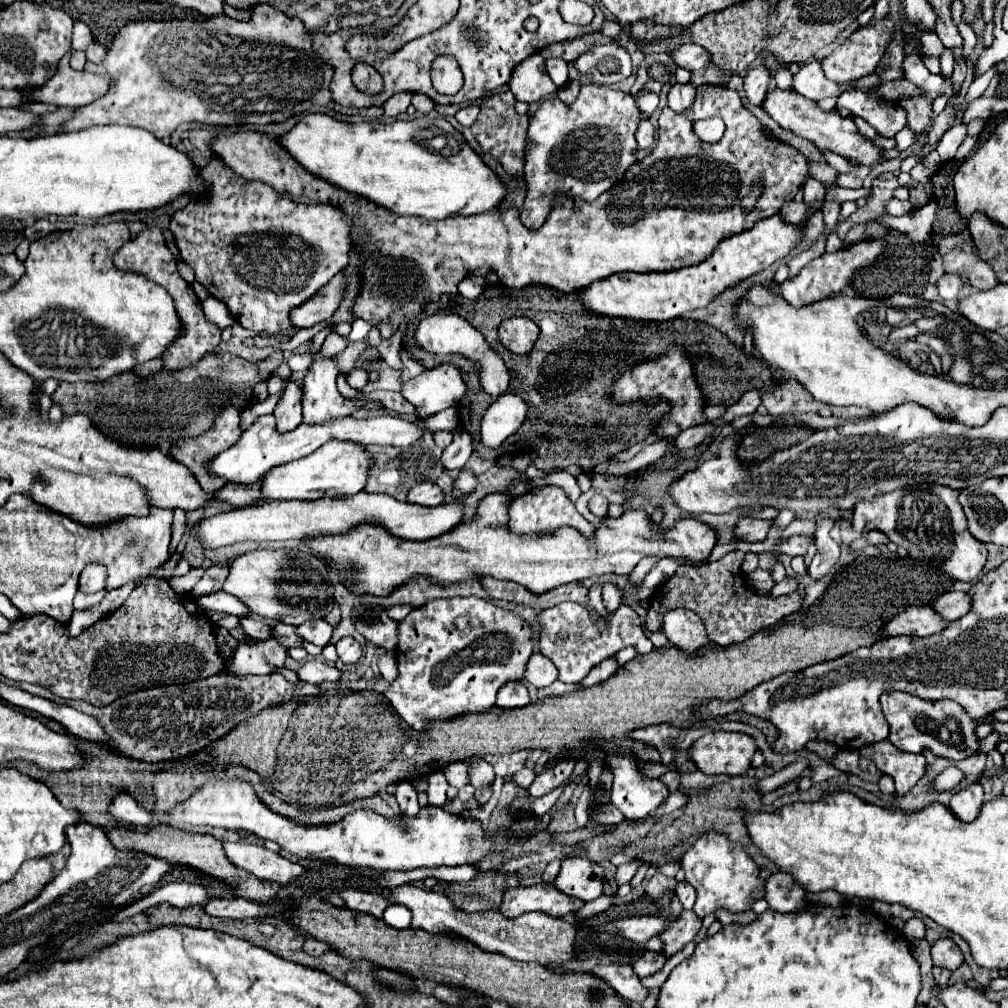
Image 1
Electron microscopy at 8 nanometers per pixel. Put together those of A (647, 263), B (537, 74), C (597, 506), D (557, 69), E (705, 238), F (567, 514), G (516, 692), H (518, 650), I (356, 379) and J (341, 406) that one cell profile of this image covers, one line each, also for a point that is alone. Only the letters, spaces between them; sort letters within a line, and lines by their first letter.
A E
B
C
D
F
G
H
I
J

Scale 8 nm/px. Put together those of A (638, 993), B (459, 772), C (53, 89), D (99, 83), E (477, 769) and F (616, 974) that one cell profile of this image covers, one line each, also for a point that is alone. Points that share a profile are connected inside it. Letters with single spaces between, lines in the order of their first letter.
A F
B
C D
E

